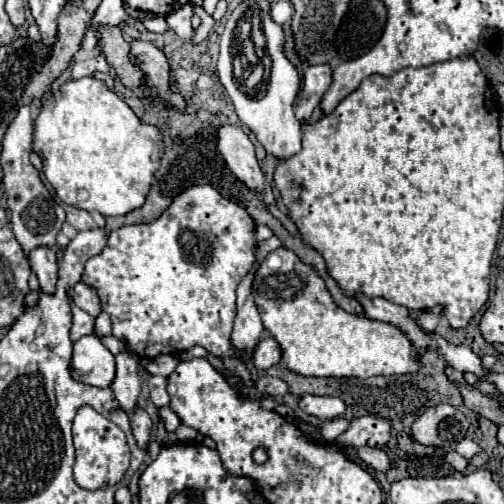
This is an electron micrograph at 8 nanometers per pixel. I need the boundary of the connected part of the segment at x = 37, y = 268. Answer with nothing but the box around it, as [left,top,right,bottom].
[28,247,58,293]

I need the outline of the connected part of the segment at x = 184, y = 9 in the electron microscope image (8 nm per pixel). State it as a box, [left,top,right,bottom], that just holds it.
[166,3,194,39]

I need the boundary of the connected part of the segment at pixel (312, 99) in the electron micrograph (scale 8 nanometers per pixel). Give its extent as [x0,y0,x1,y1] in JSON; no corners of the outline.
[296,63,332,121]

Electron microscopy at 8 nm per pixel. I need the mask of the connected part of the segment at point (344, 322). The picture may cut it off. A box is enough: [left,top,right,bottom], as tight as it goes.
[252,247,418,379]

